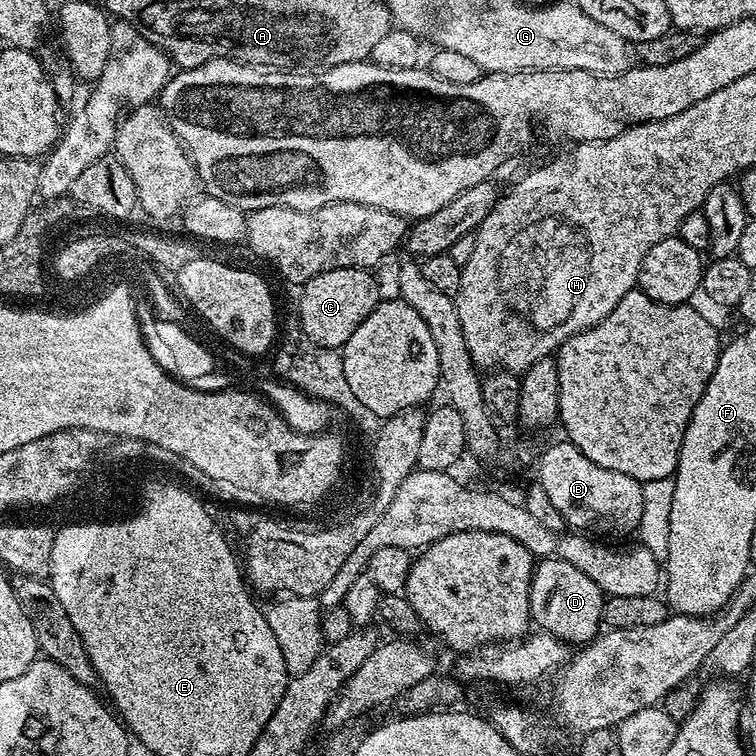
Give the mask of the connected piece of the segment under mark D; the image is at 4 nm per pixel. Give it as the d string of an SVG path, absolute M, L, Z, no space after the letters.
M543 557L533 567L530 592L532 620L539 629L564 643L583 646L599 635L605 599L603 590L592 578L560 557Z

